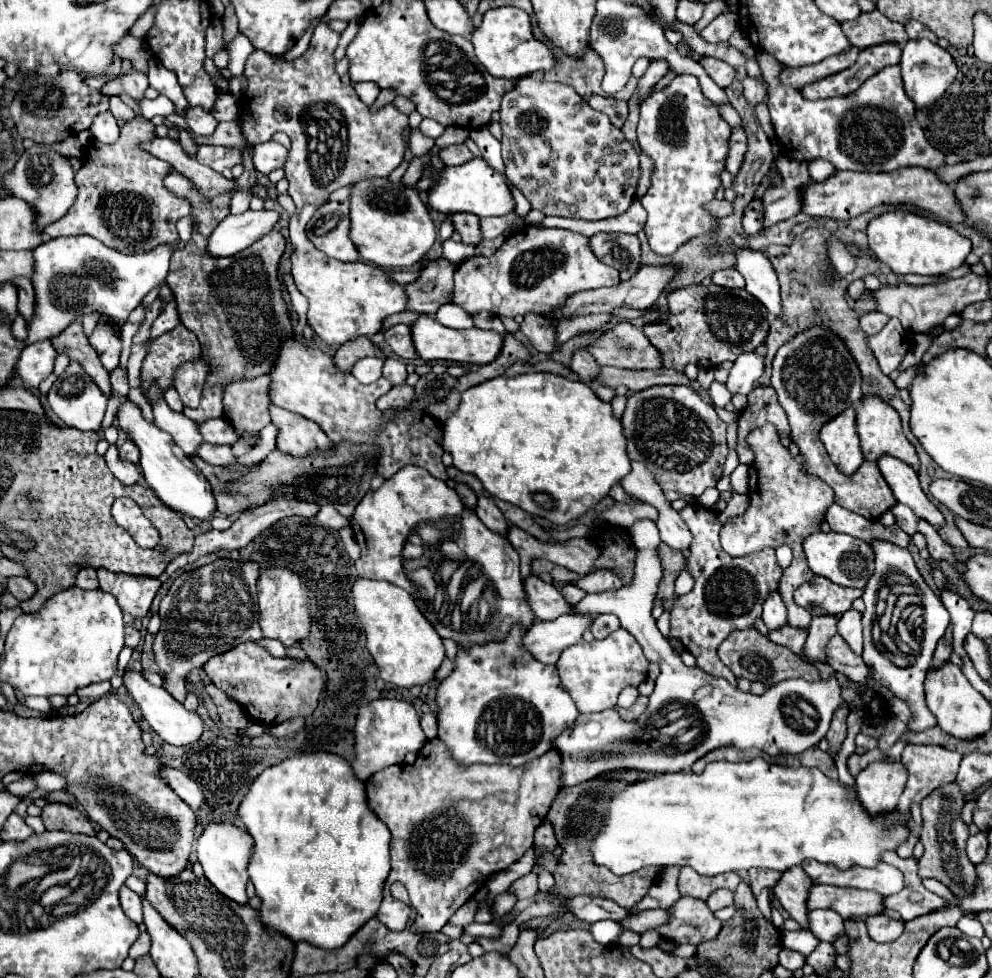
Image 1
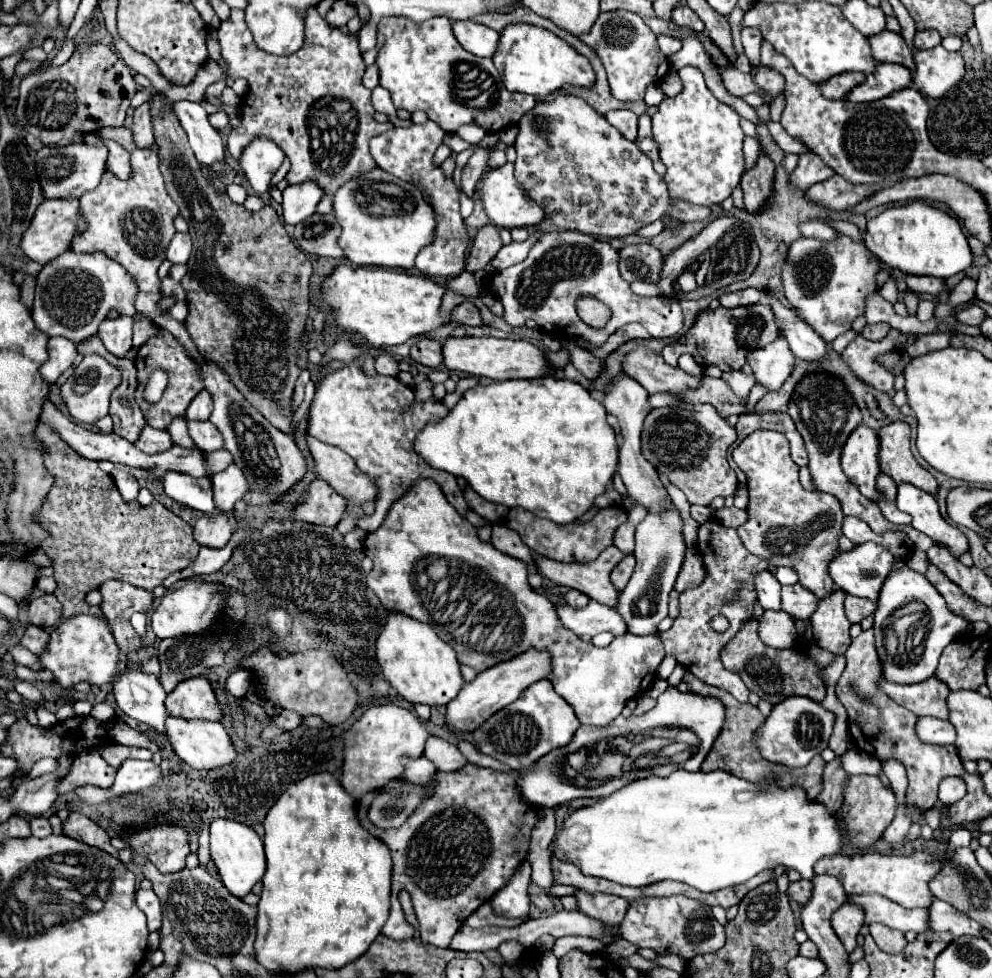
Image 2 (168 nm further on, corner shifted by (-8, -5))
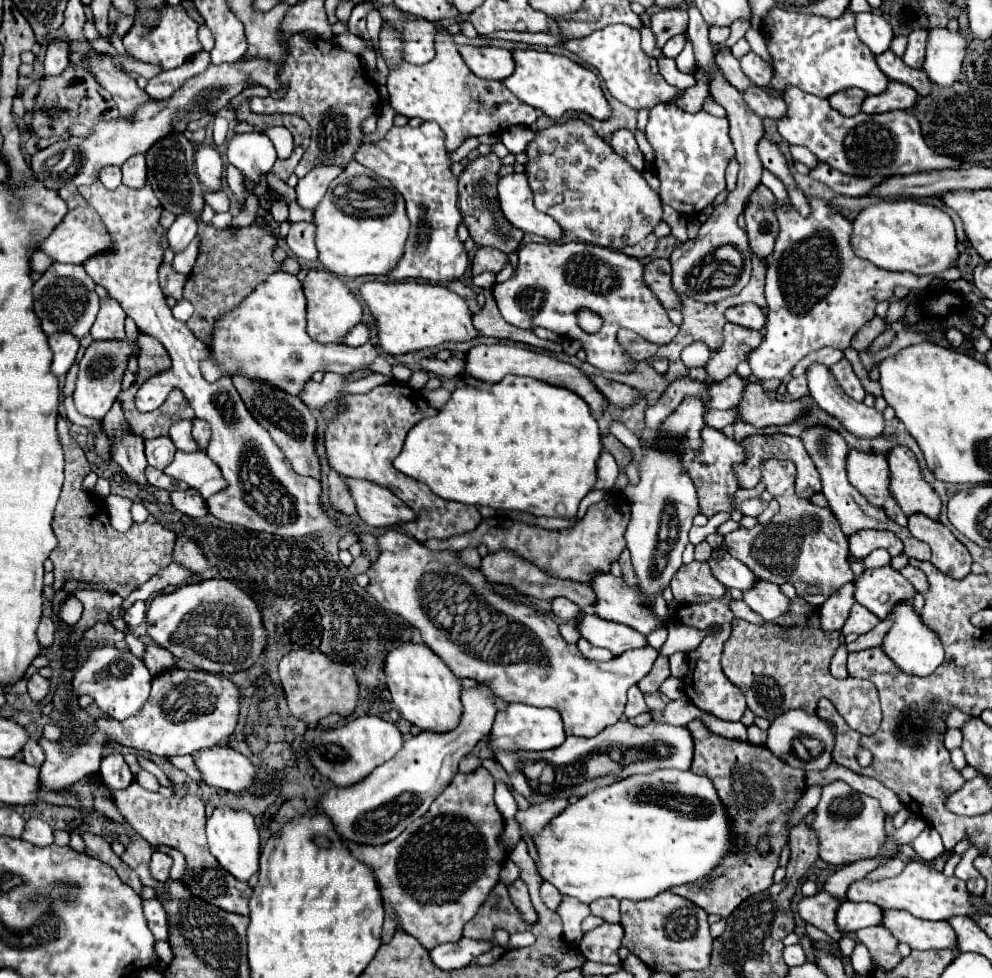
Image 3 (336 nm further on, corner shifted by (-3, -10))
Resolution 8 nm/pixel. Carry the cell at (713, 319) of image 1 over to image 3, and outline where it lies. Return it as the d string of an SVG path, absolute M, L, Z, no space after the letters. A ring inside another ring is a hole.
M726 324L724 326L724 344L720 352L712 354L706 372L712 382L722 382L736 372L736 366L748 358L752 350L756 350L762 342L762 334L748 330L744 326Z

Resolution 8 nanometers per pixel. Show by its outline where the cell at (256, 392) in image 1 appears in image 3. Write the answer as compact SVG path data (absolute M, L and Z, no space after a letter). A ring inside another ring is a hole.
M324 374L322 382L314 382L310 380L304 388L304 394L300 394L302 402L308 408L322 408L324 404L328 404L330 400L340 400L342 396L348 394L362 394L372 390L378 384L386 384L388 378L382 374L370 374L366 378L358 378L358 380L348 380L346 376L338 376L338 374Z

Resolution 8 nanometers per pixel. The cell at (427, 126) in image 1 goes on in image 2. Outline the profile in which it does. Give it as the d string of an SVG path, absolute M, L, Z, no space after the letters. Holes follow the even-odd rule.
M427 121L425 125L411 125L409 129L395 127L391 131L385 131L377 137L373 137L371 155L377 161L377 165L389 173L393 173L399 179L405 179L409 183L421 185L427 195L431 197L431 205L435 211L435 241L433 245L421 249L417 255L415 267L427 275L427 277L455 277L465 269L465 249L469 245L469 233L467 227L459 215L459 191L453 183L453 179L447 179L439 167L433 167L431 159L437 151L437 147L443 141L445 131L435 123Z

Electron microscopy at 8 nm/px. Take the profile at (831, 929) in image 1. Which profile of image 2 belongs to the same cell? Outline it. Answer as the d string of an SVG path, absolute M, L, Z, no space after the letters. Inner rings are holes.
M841 905L833 917L831 917L831 925L833 925L833 931L837 933L839 941L843 943L845 951L851 953L855 949L855 937L863 925L863 915L861 915L861 909L857 909L855 905Z

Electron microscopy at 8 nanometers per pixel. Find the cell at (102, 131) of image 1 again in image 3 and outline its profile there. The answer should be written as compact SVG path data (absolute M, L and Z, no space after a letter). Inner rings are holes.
M106 166L104 170L100 170L100 182L108 188L108 190L116 190L122 182L122 172L118 166Z

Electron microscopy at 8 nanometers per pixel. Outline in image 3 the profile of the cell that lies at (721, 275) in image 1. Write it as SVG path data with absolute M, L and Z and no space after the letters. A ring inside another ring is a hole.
M740 304L726 310L726 320L738 326L746 326L758 332L764 332L766 326L766 314L756 304Z

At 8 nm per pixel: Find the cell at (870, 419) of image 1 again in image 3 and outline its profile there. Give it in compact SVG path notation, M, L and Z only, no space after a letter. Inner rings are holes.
M896 446L888 454L890 490L906 516L924 514L940 520L940 498L936 490L920 474L916 456L906 446Z

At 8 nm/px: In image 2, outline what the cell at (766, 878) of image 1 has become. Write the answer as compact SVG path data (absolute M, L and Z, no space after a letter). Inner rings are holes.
M799 879L799 881L791 881L791 883L789 883L787 895L789 895L789 897L793 897L797 903L805 905L805 901L809 899L809 893L811 893L811 881Z

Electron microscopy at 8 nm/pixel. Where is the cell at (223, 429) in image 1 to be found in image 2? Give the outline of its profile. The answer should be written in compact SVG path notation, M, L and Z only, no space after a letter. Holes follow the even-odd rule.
M189 421L189 435L193 437L195 445L207 453L223 449L223 437L215 429L211 421Z

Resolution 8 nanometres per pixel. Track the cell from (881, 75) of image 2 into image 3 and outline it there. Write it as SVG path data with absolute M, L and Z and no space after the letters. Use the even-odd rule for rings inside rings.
M890 82L888 90L876 98L866 98L862 112L866 114L882 114L892 110L910 110L918 100L918 94L900 82Z

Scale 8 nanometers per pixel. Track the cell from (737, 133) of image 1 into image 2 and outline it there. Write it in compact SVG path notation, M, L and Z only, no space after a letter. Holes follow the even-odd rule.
M759 153L757 163L743 173L741 189L745 195L745 207L749 211L759 211L763 201L771 195L773 169L775 169L773 161L765 153Z

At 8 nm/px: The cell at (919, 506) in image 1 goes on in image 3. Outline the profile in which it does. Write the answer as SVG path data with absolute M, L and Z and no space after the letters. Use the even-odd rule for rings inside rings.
M922 514L908 516L908 528L914 538L930 544L932 558L930 562L946 576L952 576L956 580L962 580L970 574L972 558L970 552L962 542L956 540L956 536L942 526L940 522L932 522L930 518Z

